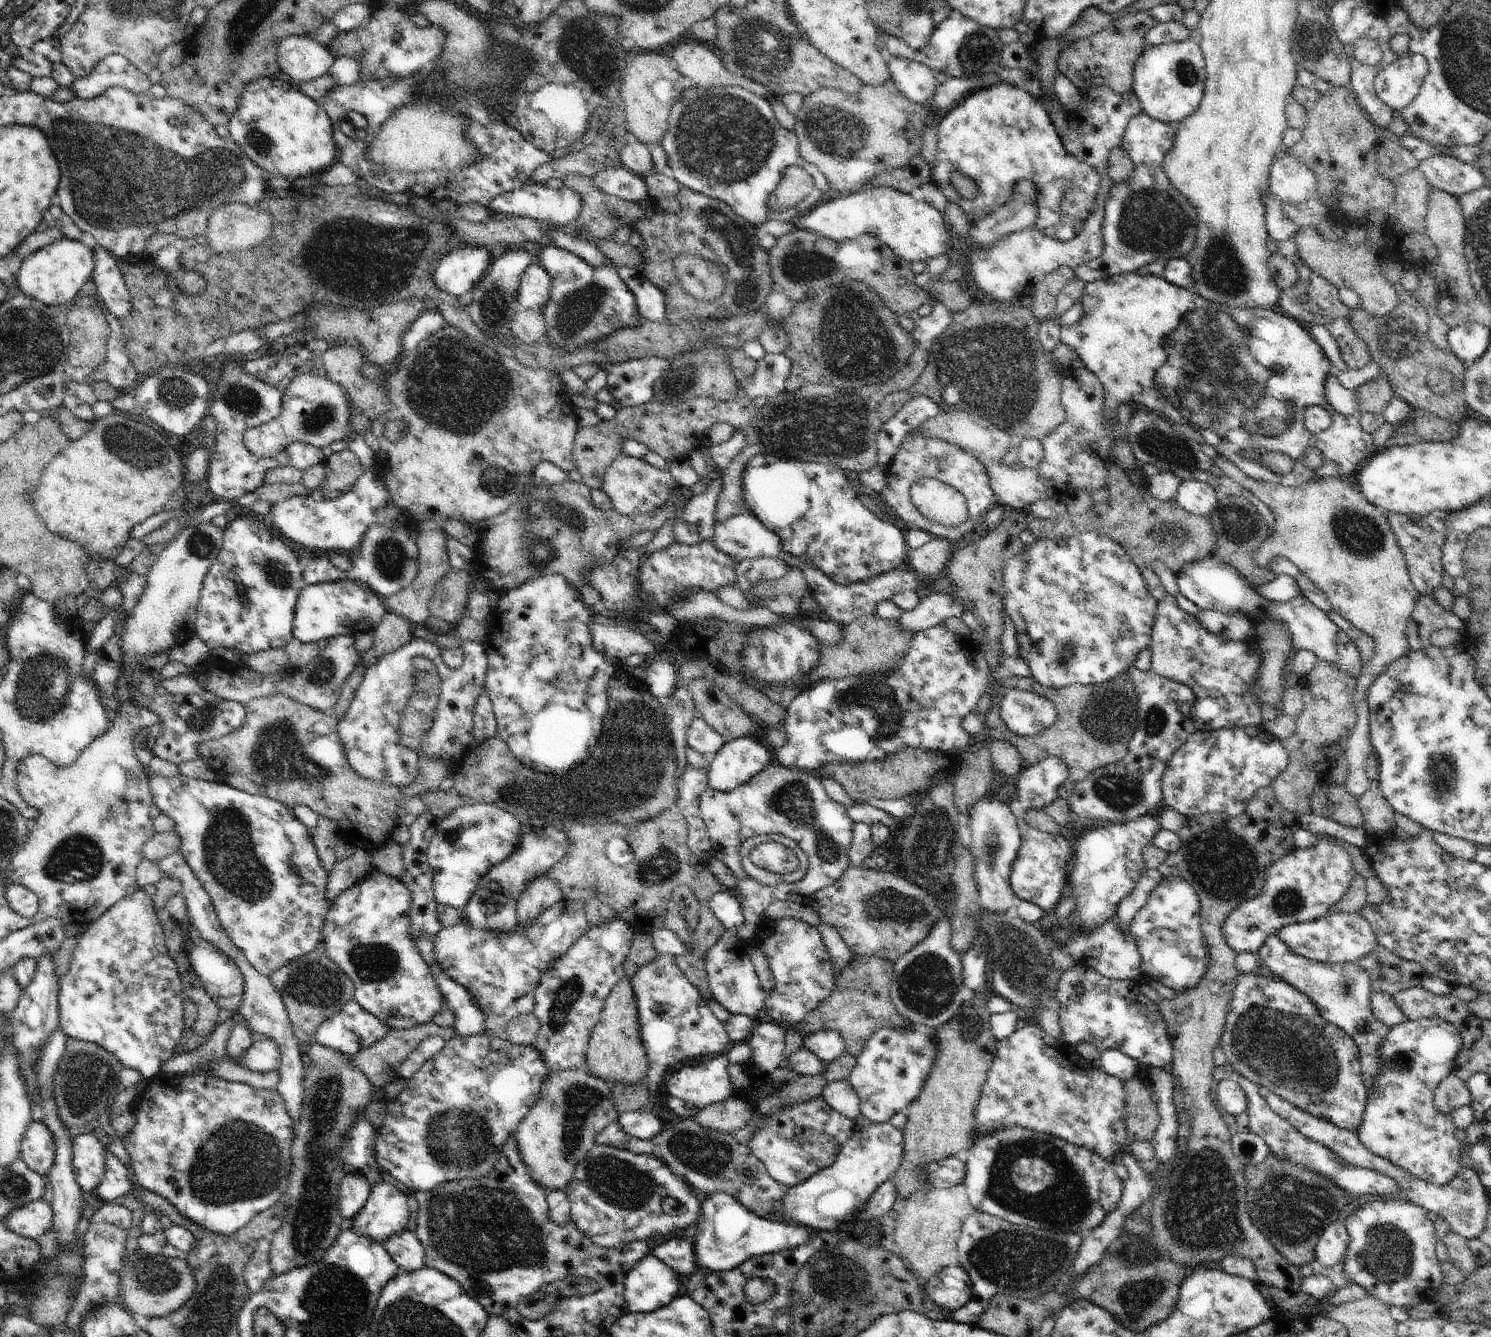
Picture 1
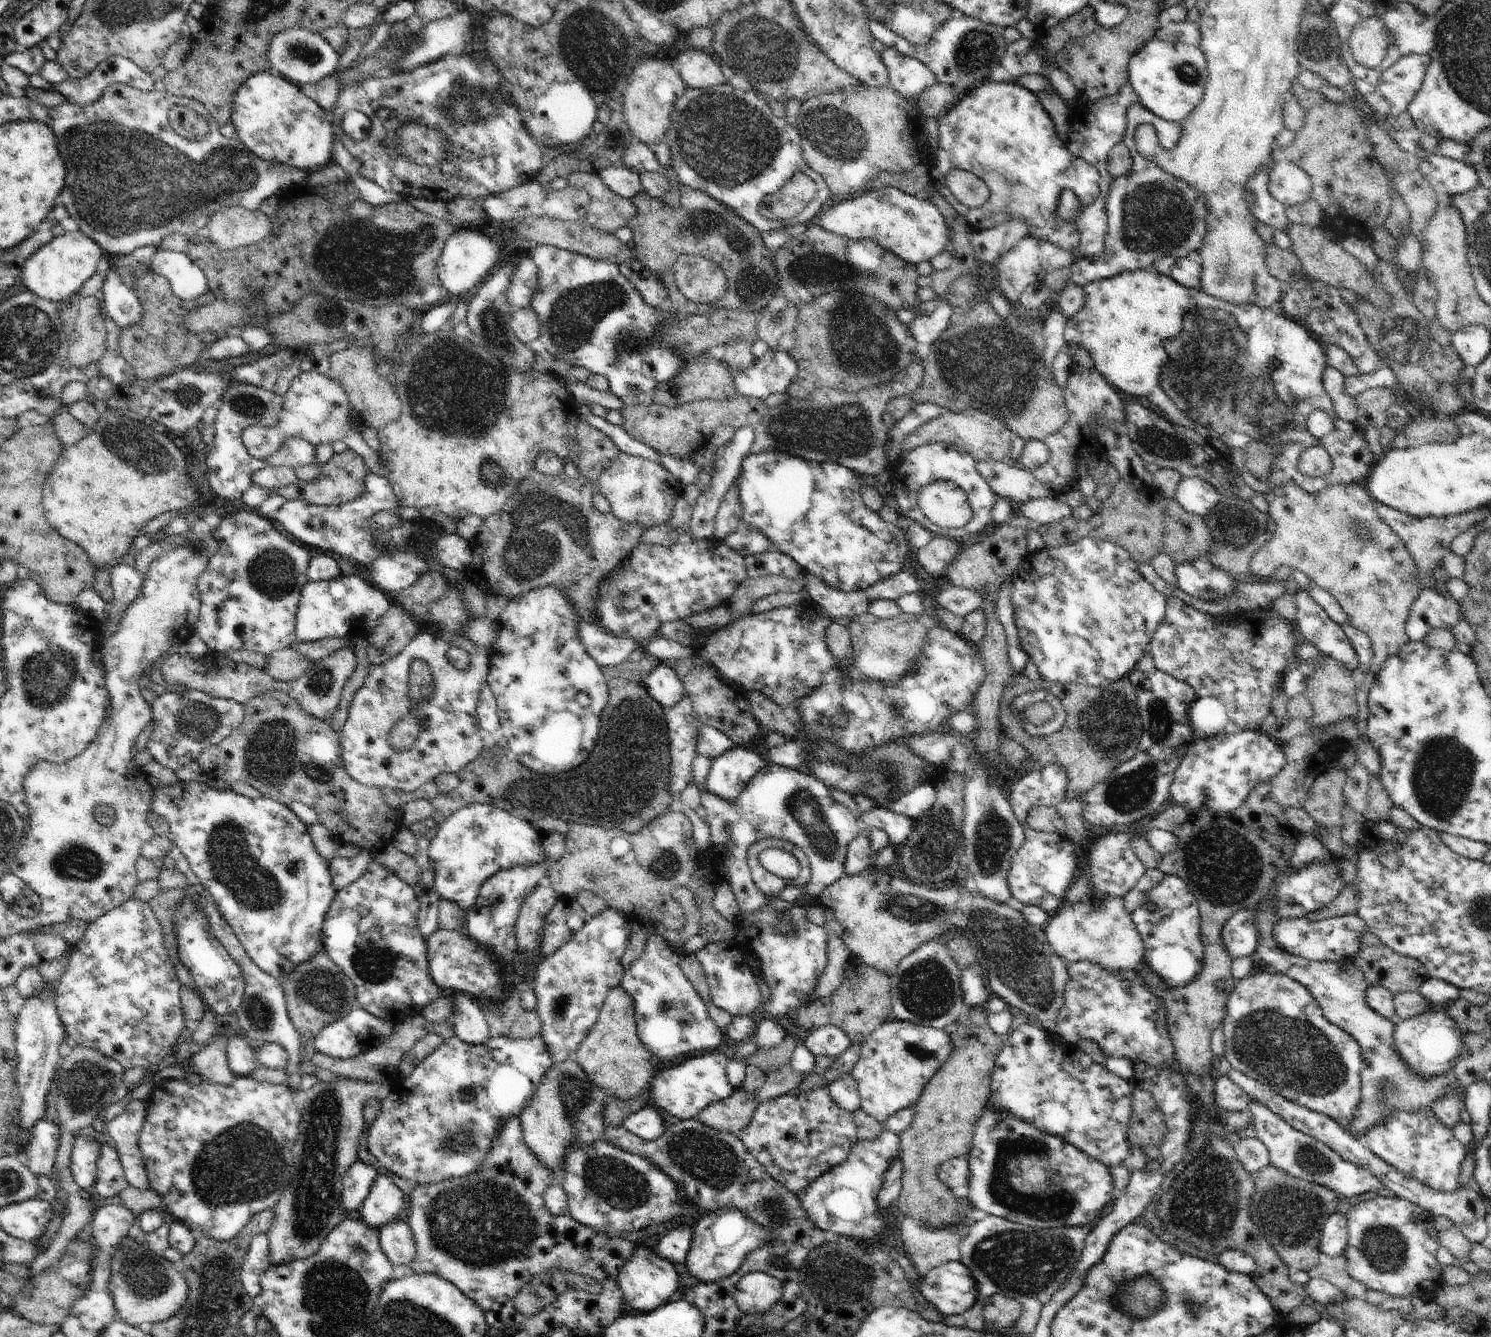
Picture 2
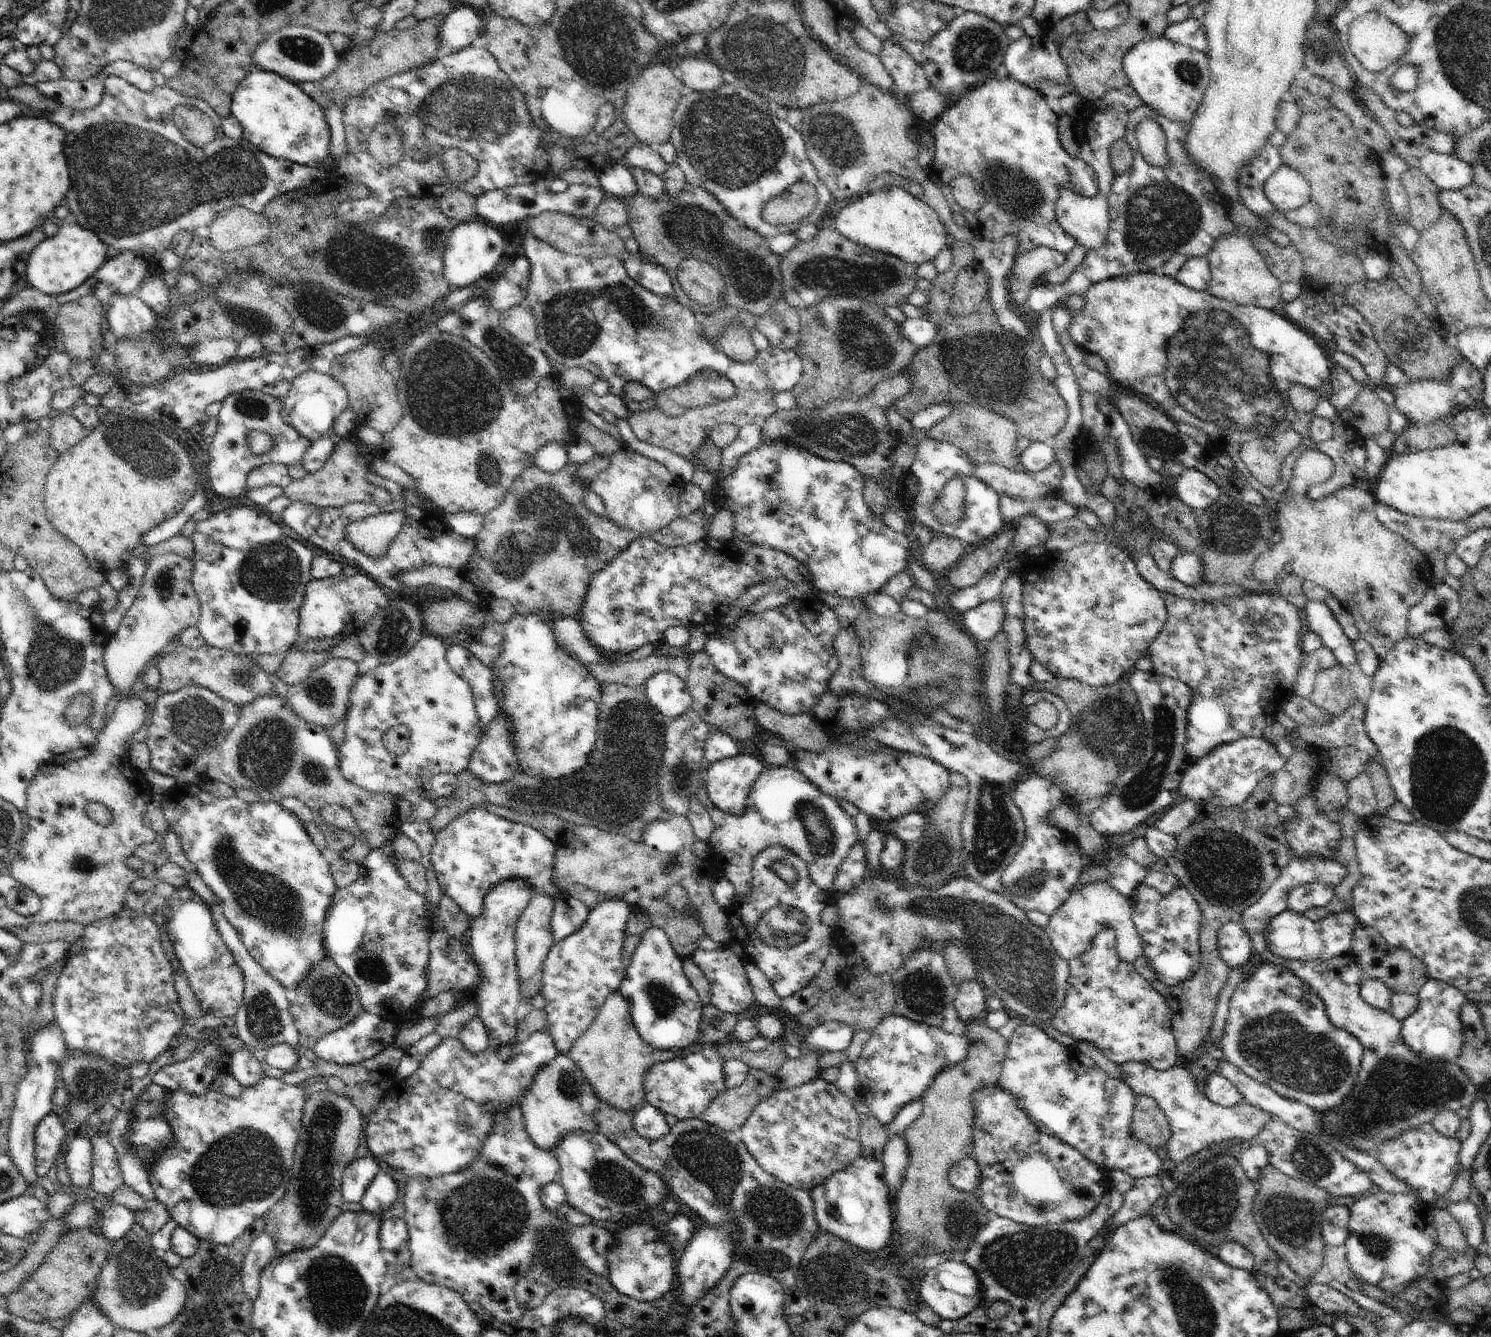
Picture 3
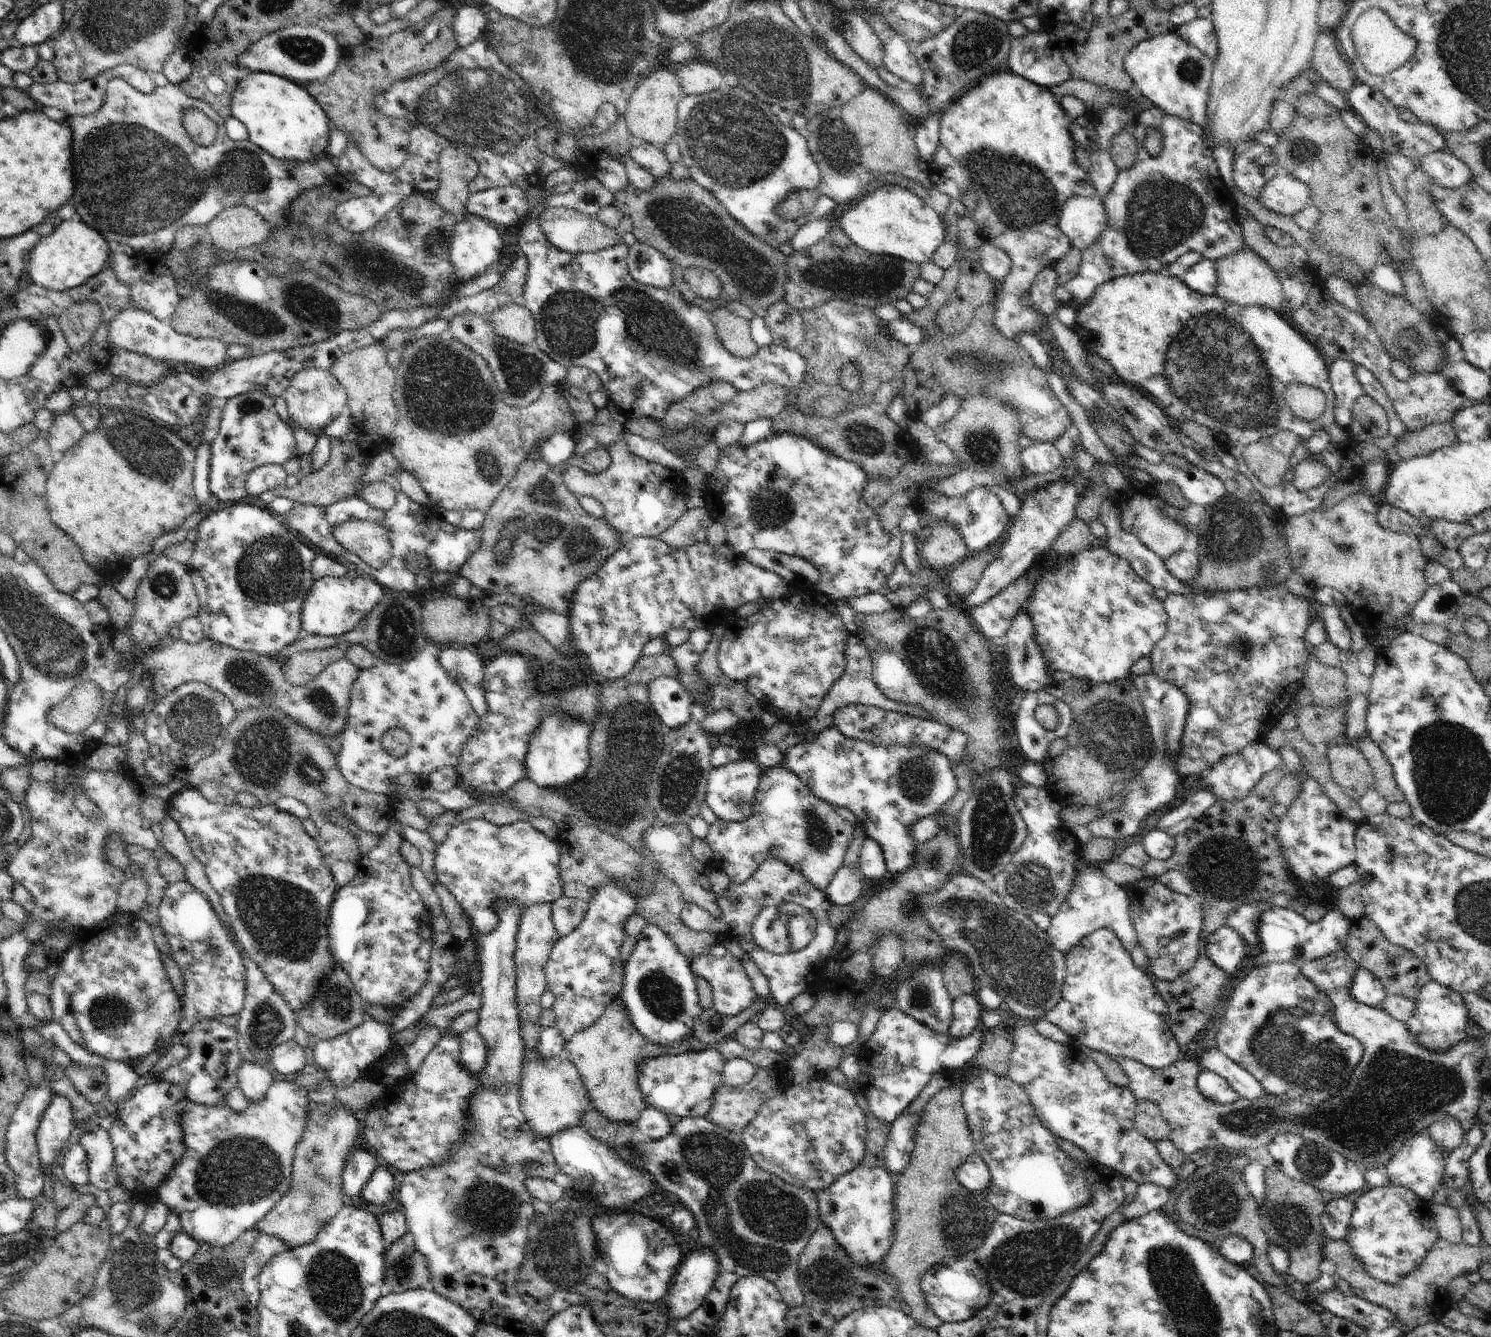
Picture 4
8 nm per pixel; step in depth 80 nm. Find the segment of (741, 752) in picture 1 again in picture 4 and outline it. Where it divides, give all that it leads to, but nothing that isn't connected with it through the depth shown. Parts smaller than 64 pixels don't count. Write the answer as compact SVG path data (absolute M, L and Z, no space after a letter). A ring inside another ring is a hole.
M741 759L713 768L707 783L706 804L717 818L722 818L726 822L742 822L750 818L762 774L763 769L755 760Z

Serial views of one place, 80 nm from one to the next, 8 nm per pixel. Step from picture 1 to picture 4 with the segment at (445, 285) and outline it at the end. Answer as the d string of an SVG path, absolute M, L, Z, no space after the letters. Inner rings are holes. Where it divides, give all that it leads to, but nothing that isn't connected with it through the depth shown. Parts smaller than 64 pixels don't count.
M468 215L454 228L450 242L453 278L460 283L484 272L505 250L504 236L488 220Z

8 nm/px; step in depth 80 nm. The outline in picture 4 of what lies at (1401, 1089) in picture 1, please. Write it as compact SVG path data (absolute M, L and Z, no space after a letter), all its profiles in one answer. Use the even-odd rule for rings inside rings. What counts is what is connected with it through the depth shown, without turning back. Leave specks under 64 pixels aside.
M1430 980L1413 1000L1416 1002L1416 1008L1406 1026L1414 1034L1418 1044L1434 1052L1448 1052L1452 1046L1465 1039L1468 1031L1468 1012L1464 1006L1462 993L1454 992L1442 986L1440 982ZM1428 1131L1421 1132L1394 1152L1394 1158L1390 1158L1390 1162L1386 1164L1385 1172L1394 1185L1412 1190L1422 1200L1432 1201L1434 1194L1442 1187L1440 1178L1444 1174L1448 1156L1450 1152L1438 1148Z

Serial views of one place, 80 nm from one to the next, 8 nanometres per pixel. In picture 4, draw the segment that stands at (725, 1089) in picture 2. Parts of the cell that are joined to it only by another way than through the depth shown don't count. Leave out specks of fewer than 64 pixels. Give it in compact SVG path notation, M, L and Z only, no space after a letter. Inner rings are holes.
M714 1048L648 1058L638 1066L640 1090L648 1106L667 1116L704 1117L712 1106L716 1091L723 1085L722 1072L726 1062Z

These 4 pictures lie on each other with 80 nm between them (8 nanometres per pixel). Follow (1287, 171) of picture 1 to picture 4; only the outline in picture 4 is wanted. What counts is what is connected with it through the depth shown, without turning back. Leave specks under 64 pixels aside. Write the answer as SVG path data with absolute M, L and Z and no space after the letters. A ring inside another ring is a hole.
M1278 171L1277 175L1264 185L1259 201L1271 213L1293 218L1311 204L1311 189L1289 173Z

